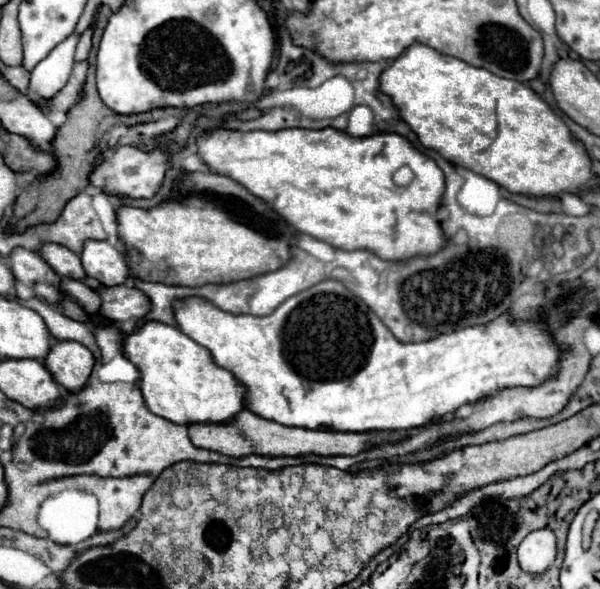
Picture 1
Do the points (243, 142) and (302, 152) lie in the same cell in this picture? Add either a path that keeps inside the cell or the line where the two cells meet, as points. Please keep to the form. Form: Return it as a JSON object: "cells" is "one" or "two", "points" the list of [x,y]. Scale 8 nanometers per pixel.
{"cells":"one","points":[[292,153]]}

